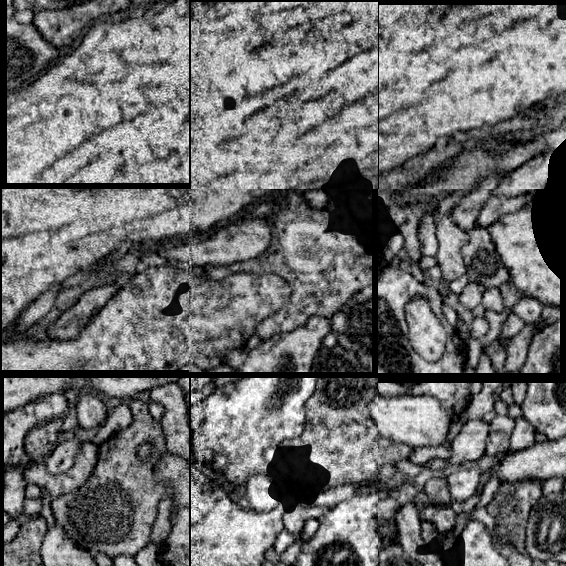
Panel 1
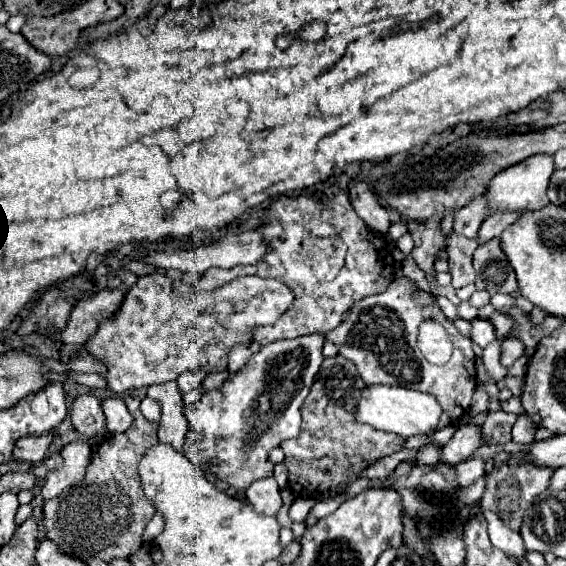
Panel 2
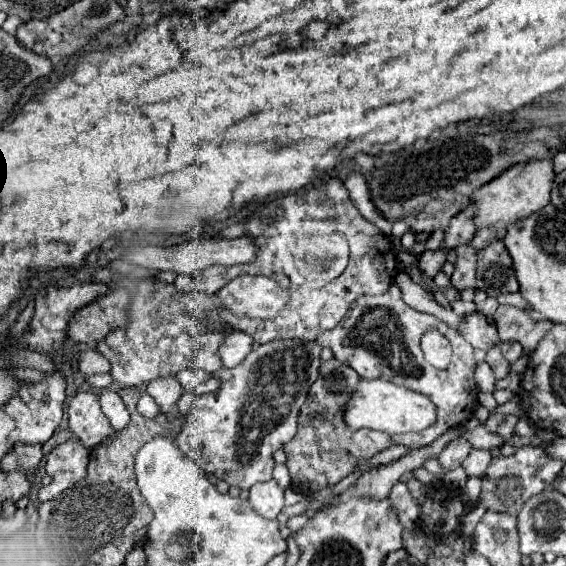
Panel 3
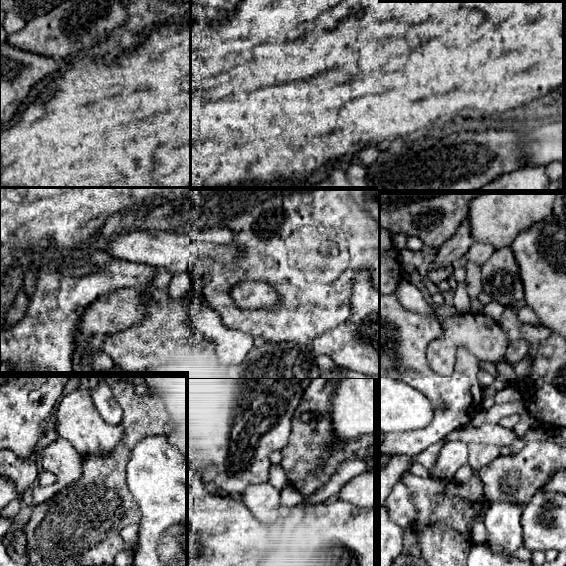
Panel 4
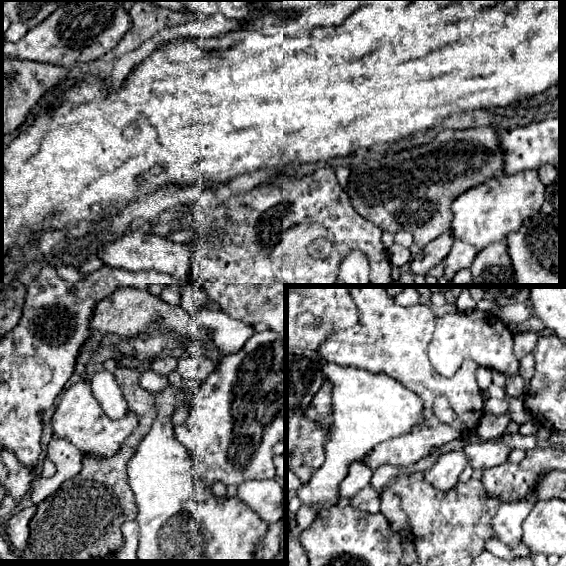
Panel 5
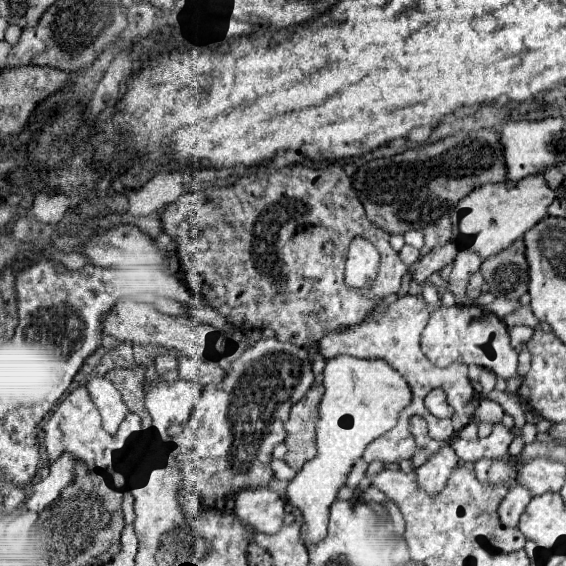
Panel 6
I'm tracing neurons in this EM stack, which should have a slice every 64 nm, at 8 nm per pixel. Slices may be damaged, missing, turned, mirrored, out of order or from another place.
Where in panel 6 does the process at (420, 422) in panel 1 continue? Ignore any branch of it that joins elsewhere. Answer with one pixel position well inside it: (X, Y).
(363, 399)

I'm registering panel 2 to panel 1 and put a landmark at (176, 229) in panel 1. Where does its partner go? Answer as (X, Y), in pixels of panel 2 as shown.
(174, 236)

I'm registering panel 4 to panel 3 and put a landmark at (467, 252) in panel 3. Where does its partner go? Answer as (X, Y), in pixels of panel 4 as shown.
(470, 258)

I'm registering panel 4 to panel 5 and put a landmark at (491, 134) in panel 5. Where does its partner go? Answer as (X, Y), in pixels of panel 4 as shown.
(495, 135)

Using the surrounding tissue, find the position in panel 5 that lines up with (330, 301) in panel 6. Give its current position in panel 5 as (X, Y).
(335, 307)

